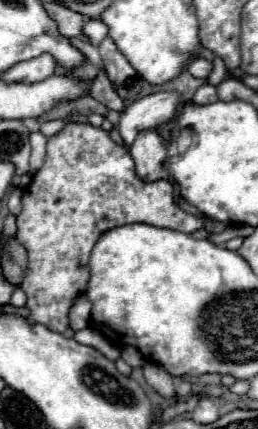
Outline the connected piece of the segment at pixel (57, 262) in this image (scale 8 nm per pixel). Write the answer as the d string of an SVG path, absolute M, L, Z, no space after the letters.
M68 122L58 134L50 136L46 142L46 158L42 168L34 174L30 186L22 194L22 212L18 214L18 234L16 238L24 244L28 254L28 268L20 288L24 290L30 312L30 324L44 324L52 332L64 332L68 328L68 310L76 296L84 290L88 282L88 254L102 232L130 224L142 222L158 228L170 228L184 234L192 234L204 228L204 222L192 214L186 214L174 206L174 186L170 180L142 182L134 172L134 160L128 148L118 146L108 132L92 124Z

